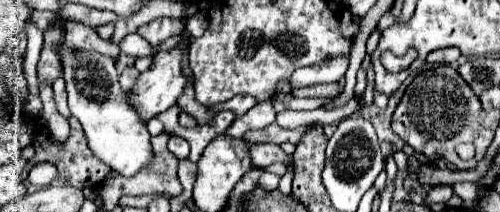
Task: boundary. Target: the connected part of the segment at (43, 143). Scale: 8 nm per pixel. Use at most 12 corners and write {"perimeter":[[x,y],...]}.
{"perimeter":[[47,129],[35,141],[23,179],[53,163],[53,185],[99,185],[109,167],[91,155],[83,131],[57,143]]}

